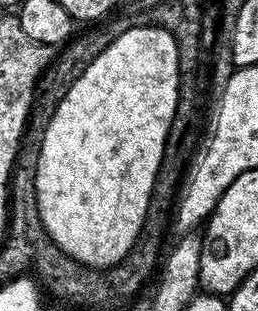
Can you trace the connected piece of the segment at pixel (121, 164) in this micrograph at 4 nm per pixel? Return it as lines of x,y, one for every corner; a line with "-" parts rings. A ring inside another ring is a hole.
144,23
134,29
118,32
113,42
103,49
99,56
90,63
75,79
71,91
59,103
55,115
49,121
47,131
43,135
41,154
37,160
37,174
35,175
35,191
37,192
37,206
39,219
43,227
49,232
49,238
57,244
71,259
80,265
88,265
90,269
111,269
121,264
121,253
129,249
129,241
133,241
133,233
137,233
137,225
145,221
149,210
149,200
153,194
153,185
157,181
157,173
161,169
163,151
167,143
169,129
179,117
179,102
181,101
181,86
183,84
183,70
181,67
181,52
175,43
172,33
162,29
159,25

